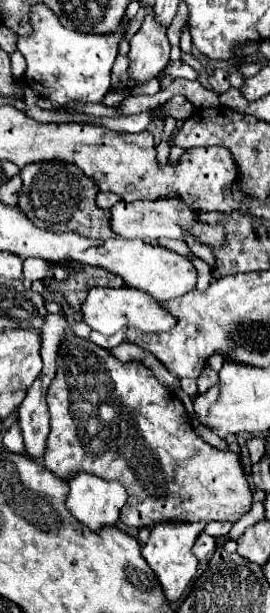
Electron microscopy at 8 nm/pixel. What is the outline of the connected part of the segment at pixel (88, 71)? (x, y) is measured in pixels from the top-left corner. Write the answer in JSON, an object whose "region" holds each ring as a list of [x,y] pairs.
{"region":[[[58,18],[48,20],[48,22],[34,22],[34,34],[32,36],[22,36],[18,38],[18,50],[26,58],[26,72],[24,72],[24,82],[30,86],[34,92],[38,92],[42,98],[50,100],[56,106],[66,106],[72,102],[100,102],[108,92],[110,92],[110,70],[112,64],[118,56],[118,44],[122,34],[126,32],[126,26],[120,26],[118,32],[108,34],[108,36],[96,36],[96,34],[82,34],[66,30]]]}

